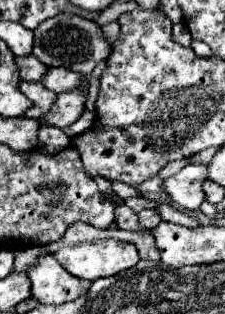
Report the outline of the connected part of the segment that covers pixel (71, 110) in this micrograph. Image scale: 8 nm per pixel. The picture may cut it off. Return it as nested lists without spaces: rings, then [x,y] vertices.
[[[87,87],[57,95],[57,101],[51,105],[49,115],[45,115],[43,119],[39,119],[39,123],[51,121],[59,129],[75,123],[81,117],[83,109],[85,109],[85,99],[87,99]]]

